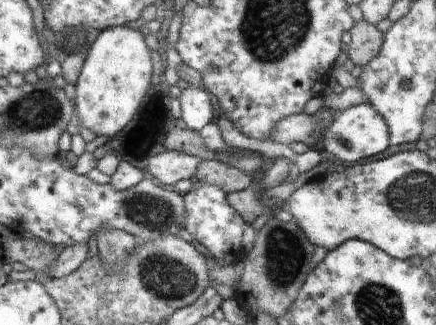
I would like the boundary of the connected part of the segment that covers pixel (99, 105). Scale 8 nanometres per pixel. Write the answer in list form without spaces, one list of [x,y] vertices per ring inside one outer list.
[[[114,26],[99,32],[92,42],[90,53],[80,70],[78,81],[76,81],[74,97],[76,97],[77,123],[82,123],[84,129],[90,129],[96,135],[114,136],[118,131],[126,127],[126,123],[132,123],[134,113],[138,113],[143,99],[147,95],[152,77],[152,63],[150,53],[144,43],[144,37],[138,33],[137,26]]]

